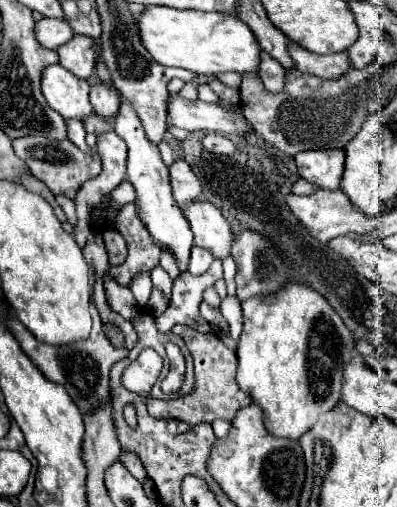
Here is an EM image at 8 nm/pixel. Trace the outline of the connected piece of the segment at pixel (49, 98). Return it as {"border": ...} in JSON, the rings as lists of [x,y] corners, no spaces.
{"border":[[[54,64],[44,70],[42,92],[46,102],[62,114],[66,120],[84,120],[92,116],[92,104],[88,100],[88,82],[72,76],[64,66]]]}

